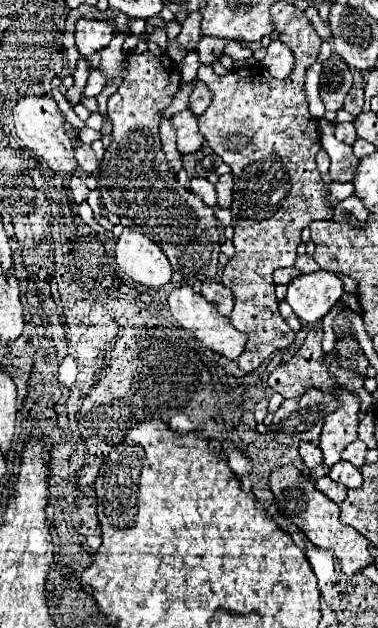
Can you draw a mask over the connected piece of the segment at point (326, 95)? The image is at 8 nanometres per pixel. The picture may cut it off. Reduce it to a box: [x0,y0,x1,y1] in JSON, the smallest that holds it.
[320,57,352,111]

